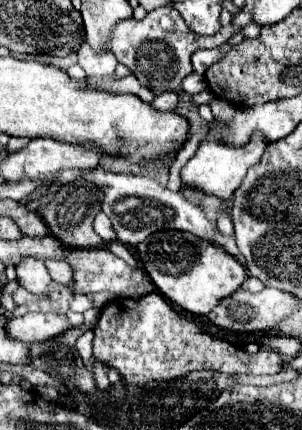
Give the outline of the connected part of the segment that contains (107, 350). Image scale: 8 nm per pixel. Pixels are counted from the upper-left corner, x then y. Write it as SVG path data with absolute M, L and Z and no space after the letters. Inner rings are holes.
M150 292L140 300L114 300L102 308L94 328L94 358L116 368L130 384L170 380L204 368L224 374L276 374L284 364L278 352L260 350L248 354L226 340L204 334L156 292Z

